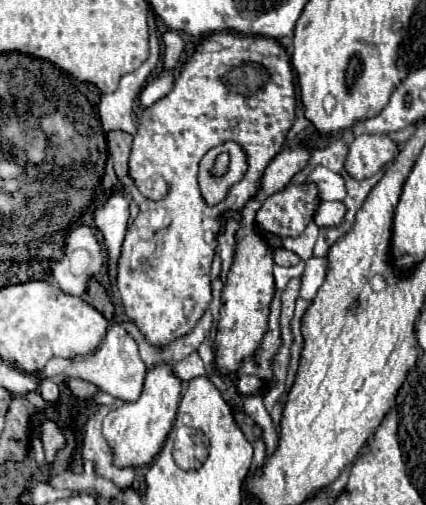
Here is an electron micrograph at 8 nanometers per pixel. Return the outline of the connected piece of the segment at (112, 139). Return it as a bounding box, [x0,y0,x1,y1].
[106,32,294,350]

